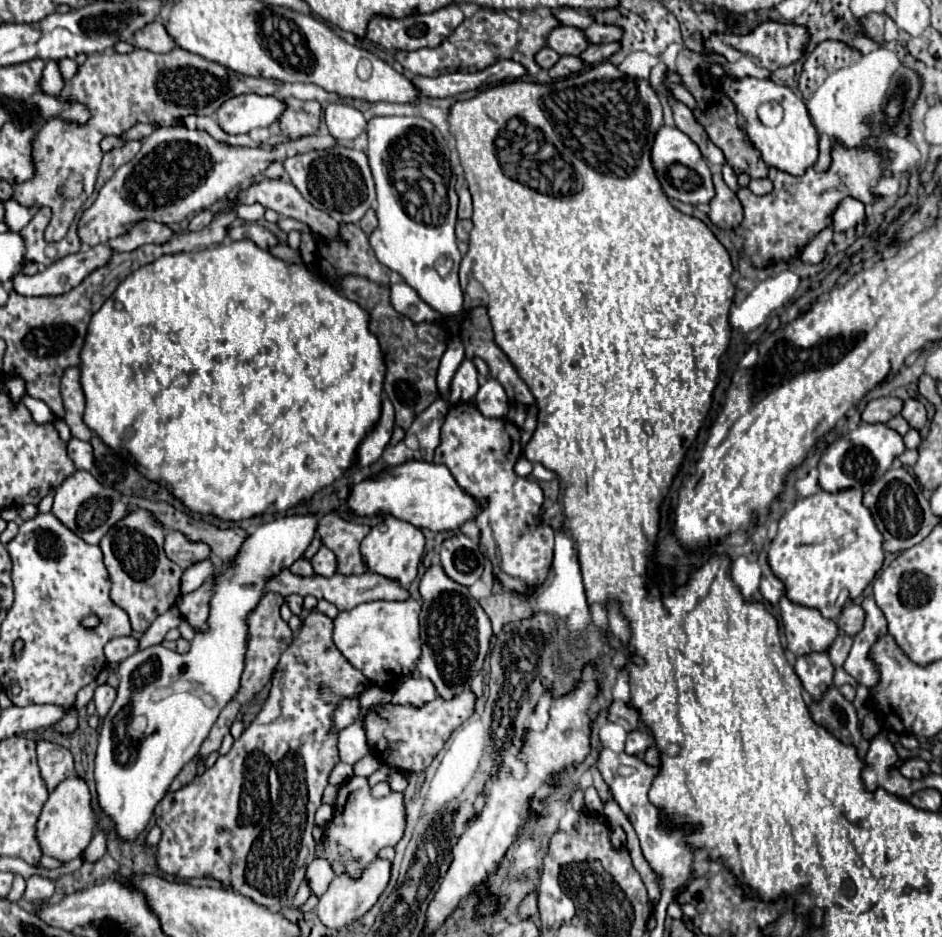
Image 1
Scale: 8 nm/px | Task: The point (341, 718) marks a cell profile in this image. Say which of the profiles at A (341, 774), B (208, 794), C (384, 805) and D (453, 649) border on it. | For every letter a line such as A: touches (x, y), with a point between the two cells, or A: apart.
A: apart
B: touches (337, 708)
C: apart
D: apart

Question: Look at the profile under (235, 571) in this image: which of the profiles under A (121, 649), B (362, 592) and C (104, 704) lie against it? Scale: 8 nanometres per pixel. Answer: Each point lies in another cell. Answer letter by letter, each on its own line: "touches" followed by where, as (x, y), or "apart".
A: touches (127, 657)
B: touches (273, 577)
C: touches (111, 705)

